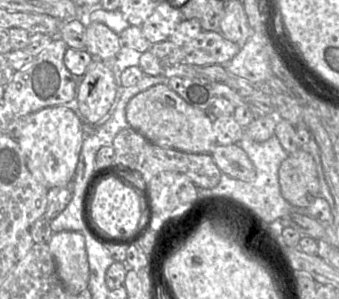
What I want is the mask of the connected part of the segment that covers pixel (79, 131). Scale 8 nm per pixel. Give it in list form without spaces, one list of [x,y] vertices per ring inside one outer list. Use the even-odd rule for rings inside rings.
[[[70,106],[46,107],[23,116],[18,143],[33,176],[46,188],[70,186],[85,138],[84,124]]]

